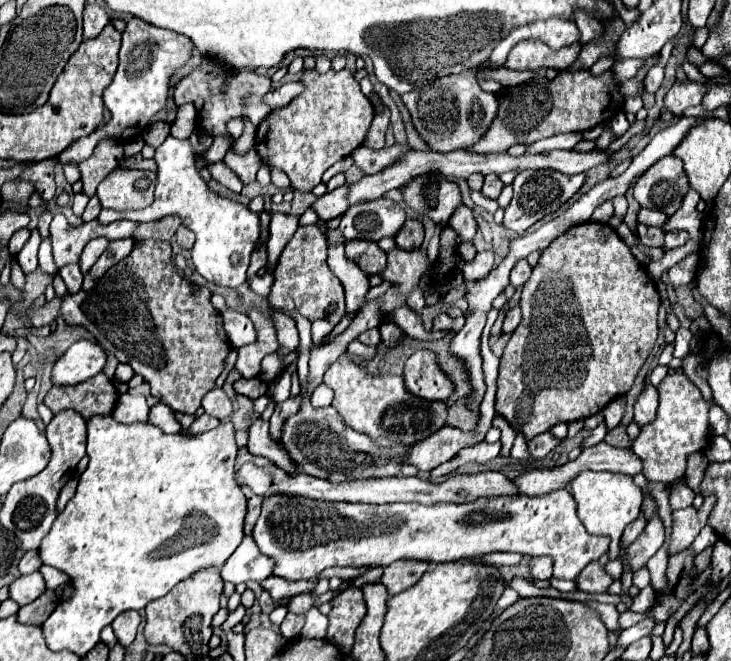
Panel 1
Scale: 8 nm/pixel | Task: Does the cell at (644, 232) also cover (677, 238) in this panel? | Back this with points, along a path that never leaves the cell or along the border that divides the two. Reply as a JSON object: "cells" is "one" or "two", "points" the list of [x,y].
{"cells":"two","points":[[662,247],[664,244],[665,230]]}

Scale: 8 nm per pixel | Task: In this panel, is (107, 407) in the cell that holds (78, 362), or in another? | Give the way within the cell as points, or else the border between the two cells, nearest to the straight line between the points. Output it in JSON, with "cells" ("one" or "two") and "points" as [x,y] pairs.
{"cells":"two","points":[[54,385],[74,387],[75,384],[90,380],[93,376],[103,371]]}

